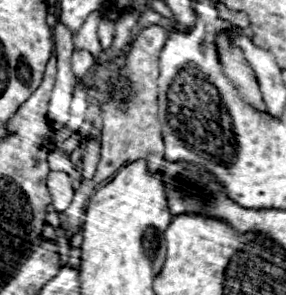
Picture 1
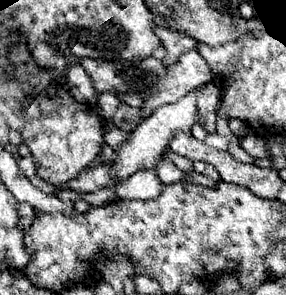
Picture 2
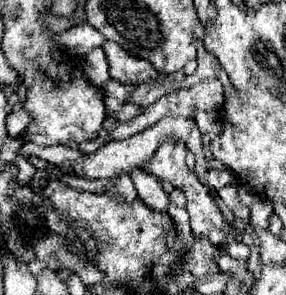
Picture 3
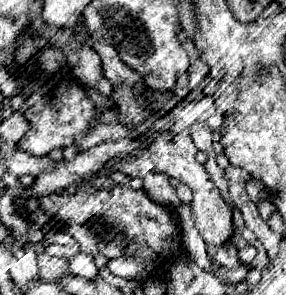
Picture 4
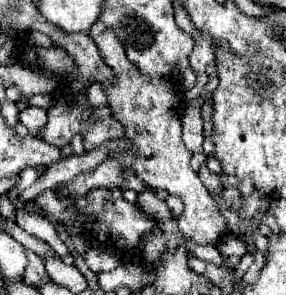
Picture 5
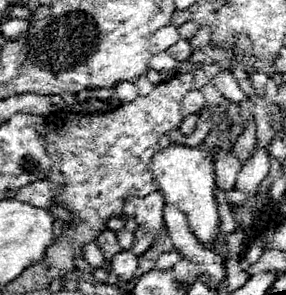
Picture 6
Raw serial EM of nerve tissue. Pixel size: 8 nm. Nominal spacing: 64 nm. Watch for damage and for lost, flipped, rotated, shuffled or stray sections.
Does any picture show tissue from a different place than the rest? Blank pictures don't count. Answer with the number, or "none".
1

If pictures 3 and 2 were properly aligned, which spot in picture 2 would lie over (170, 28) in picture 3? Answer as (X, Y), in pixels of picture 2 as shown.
(120, 23)

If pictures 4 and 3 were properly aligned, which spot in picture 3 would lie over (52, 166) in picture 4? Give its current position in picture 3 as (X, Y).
(63, 156)

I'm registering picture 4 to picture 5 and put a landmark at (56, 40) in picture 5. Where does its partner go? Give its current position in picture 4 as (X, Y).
(50, 44)

